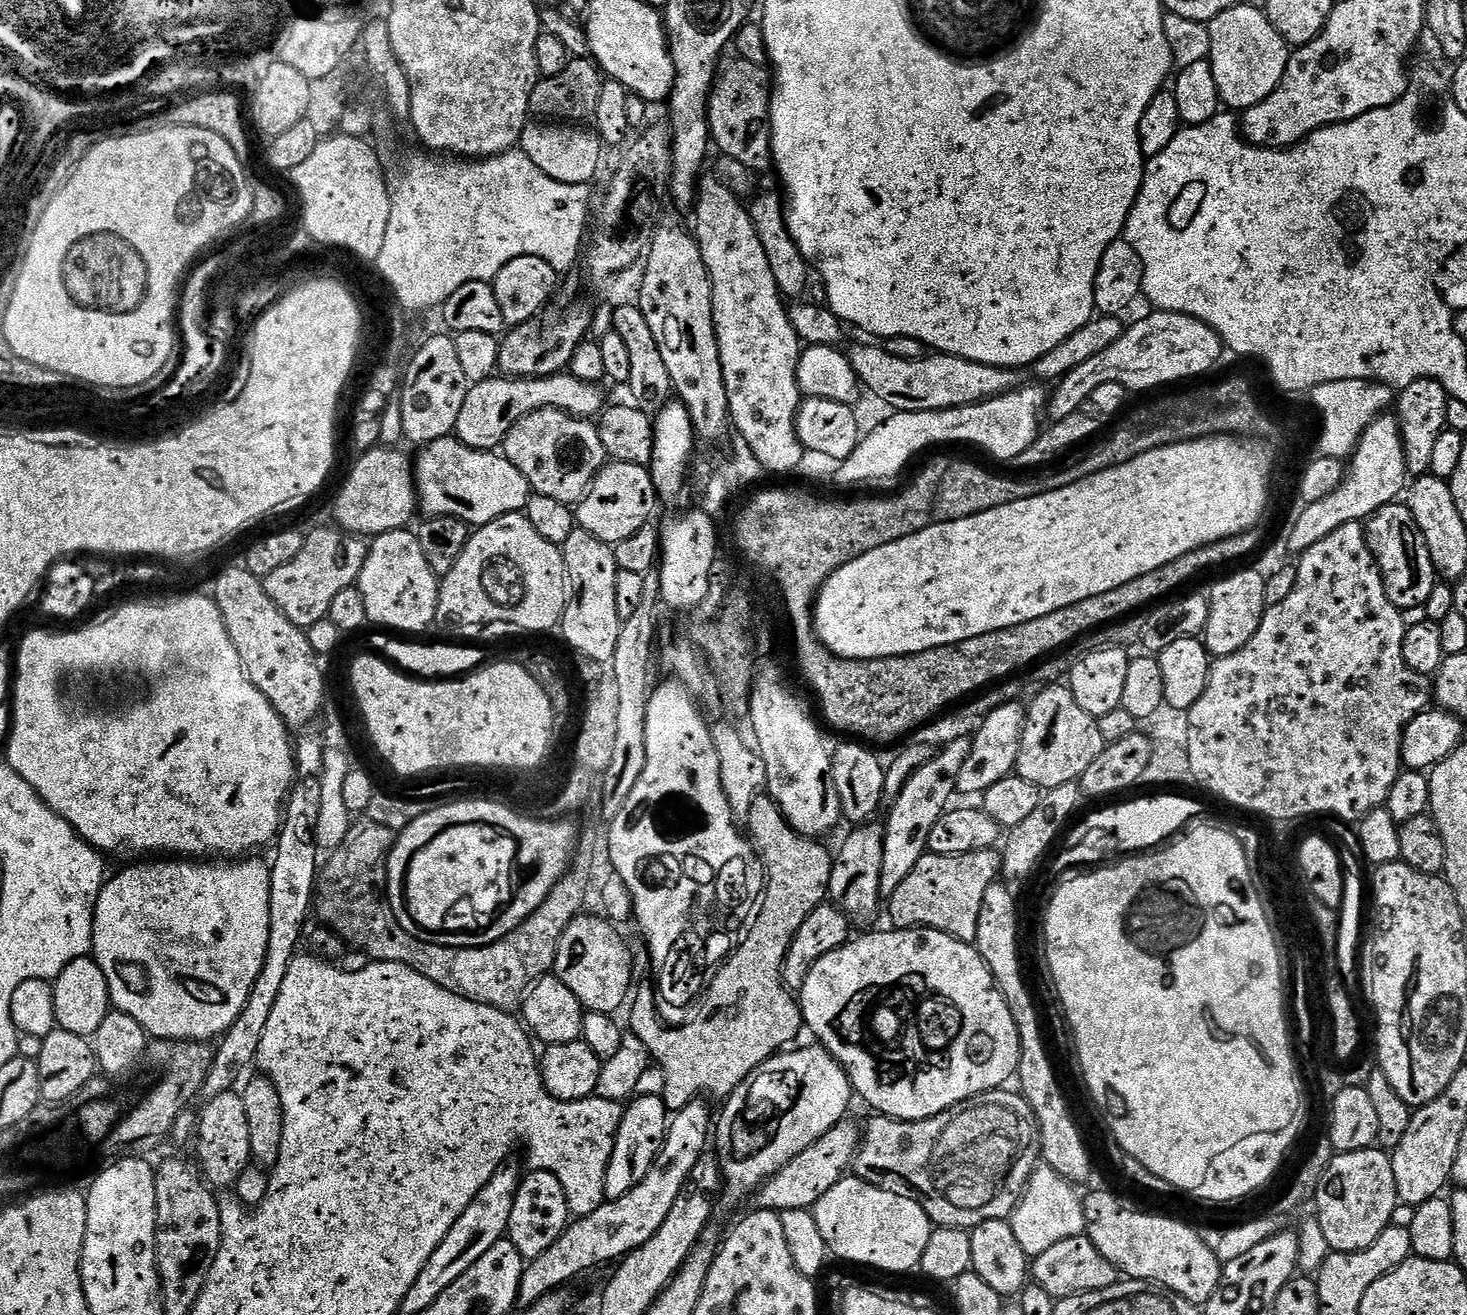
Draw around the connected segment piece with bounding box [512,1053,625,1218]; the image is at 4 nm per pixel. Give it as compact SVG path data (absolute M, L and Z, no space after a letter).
M537 1053L532 1058L532 1068L524 1072L524 1091L536 1100L536 1104L528 1104L532 1112L524 1113L524 1108L520 1108L520 1124L524 1124L524 1128L512 1132L512 1143L517 1147L528 1140L528 1166L533 1171L554 1173L563 1186L569 1213L576 1218L589 1216L608 1200L605 1194L606 1170L625 1107L617 1100L595 1094L586 1099L554 1098L545 1088Z

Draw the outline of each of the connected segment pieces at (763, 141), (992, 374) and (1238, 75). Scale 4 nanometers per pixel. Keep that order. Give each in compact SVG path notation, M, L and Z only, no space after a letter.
M727 60L719 65L708 96L707 122L711 128L711 139L715 147L720 147L730 159L756 172L763 168L771 169L774 156L770 117L774 88L769 73L767 76L752 60Z
M856 348L851 350L850 359L859 383L865 384L865 389L892 402L913 400L913 405L924 408L969 404L1013 389L1019 383L1019 373L1011 368L995 368L964 360L960 356L928 354L926 358L916 356L913 360L907 360L884 348Z
M1238 2L1225 12L1215 13L1211 20L1212 24L1207 25L1206 59L1212 66L1216 91L1221 101L1259 97L1265 89L1277 83L1290 52L1284 49L1286 41L1269 20L1267 11L1260 9L1259 12L1252 4Z

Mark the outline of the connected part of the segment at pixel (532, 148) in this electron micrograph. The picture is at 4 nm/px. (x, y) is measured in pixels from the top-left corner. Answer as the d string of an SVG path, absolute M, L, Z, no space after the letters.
M529 121L525 124L518 142L528 160L534 162L548 177L573 186L584 184L597 174L602 150L604 151L604 144L597 131L562 122Z

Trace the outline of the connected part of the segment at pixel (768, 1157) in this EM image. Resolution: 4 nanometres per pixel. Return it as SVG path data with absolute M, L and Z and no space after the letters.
M784 1050L784 1068L796 1068L796 1072L804 1076L804 1096L791 1101L789 1108L792 1109L781 1118L776 1133L765 1144L761 1143L752 1157L737 1163L723 1161L723 1207L725 1204L726 1207L732 1208L748 1195L749 1199L761 1185L771 1179L776 1172L781 1171L796 1155L822 1138L836 1123L849 1115L848 1103L854 1100L853 1086L839 1062L833 1060L827 1052Z

